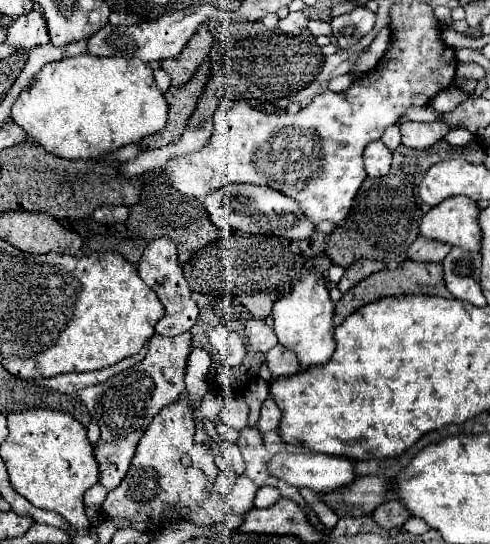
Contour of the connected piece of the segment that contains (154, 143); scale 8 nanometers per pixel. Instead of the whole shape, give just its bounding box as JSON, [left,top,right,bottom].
[139,61,209,149]

